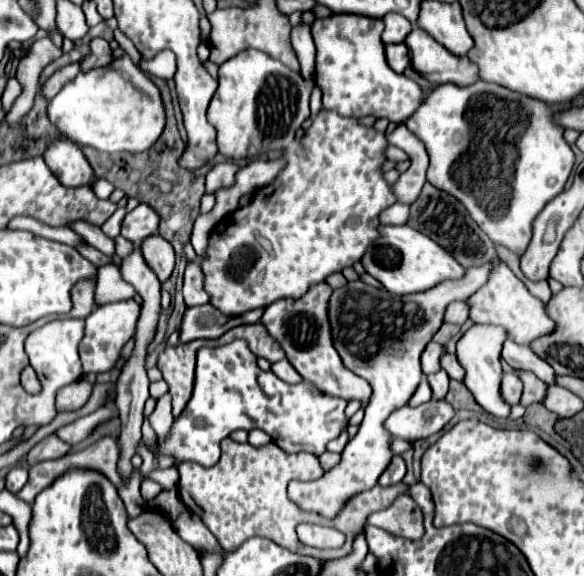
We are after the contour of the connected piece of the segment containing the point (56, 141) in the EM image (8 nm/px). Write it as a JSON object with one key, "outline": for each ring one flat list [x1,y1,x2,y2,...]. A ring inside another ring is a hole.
{"outline":[[53,137,43,153,43,159,65,187,91,185,95,181,93,169,83,151,69,139]]}

